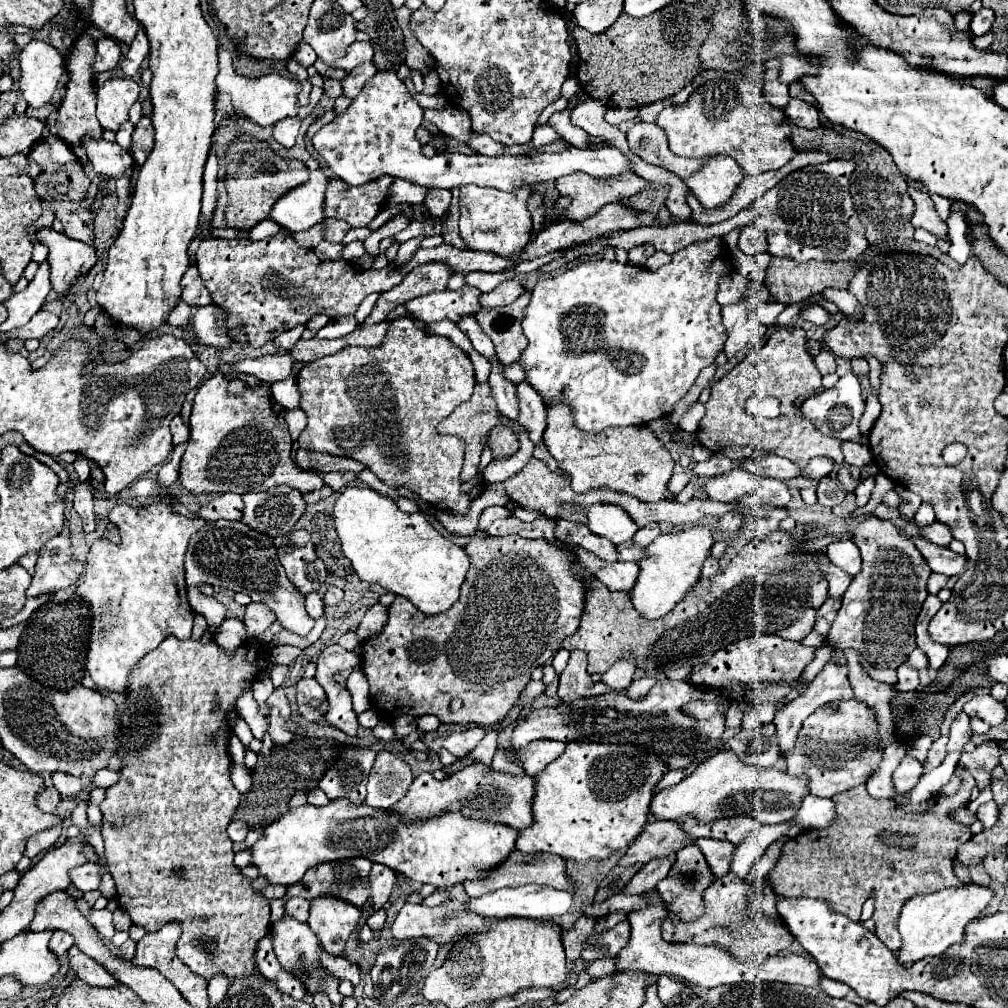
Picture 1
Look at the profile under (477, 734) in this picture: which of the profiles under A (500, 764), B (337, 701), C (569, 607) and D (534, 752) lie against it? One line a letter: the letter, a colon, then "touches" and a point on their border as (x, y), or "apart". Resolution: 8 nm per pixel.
A: apart
B: apart
C: touches (476, 725)
D: apart

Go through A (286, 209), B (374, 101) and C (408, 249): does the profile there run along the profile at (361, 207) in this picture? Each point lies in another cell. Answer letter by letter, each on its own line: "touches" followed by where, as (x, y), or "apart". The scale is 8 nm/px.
A: touches (325, 198)
B: touches (364, 183)
C: apart

